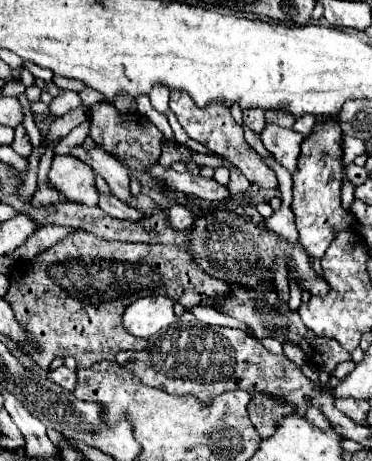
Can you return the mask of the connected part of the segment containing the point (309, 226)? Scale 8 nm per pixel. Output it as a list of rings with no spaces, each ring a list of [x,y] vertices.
[[[337,121],[317,123],[317,131],[301,145],[299,169],[293,175],[293,203],[291,211],[297,225],[297,241],[311,259],[321,259],[333,241],[333,227],[351,227],[355,217],[341,207],[341,129]]]

